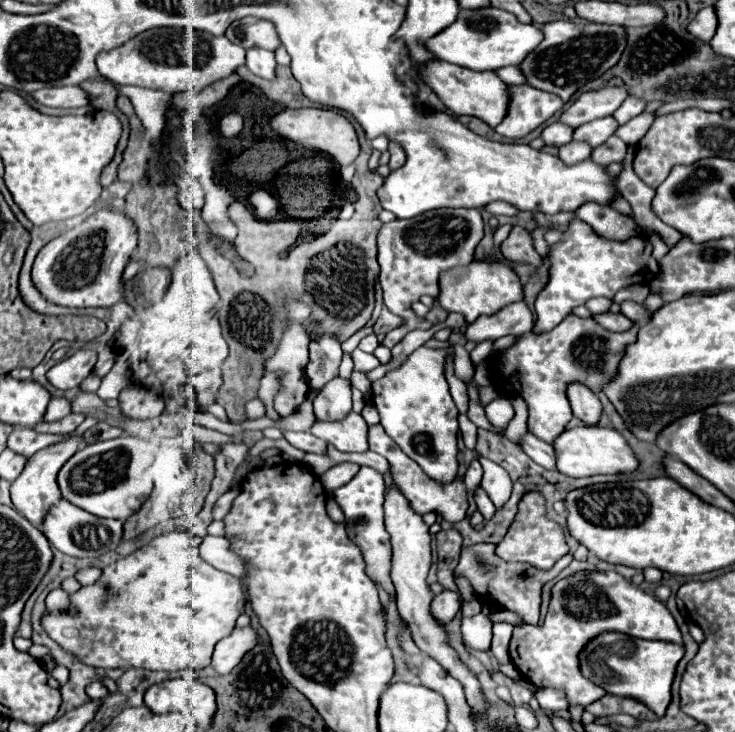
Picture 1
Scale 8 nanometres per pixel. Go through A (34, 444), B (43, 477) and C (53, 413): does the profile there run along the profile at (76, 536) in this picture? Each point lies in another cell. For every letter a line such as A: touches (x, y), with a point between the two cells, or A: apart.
A: apart
B: touches (47, 512)
C: apart

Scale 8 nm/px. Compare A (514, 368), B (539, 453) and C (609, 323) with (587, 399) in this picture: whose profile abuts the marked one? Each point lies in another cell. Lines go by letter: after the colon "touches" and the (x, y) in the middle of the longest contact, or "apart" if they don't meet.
A: touches (585, 387)
B: apart
C: apart

